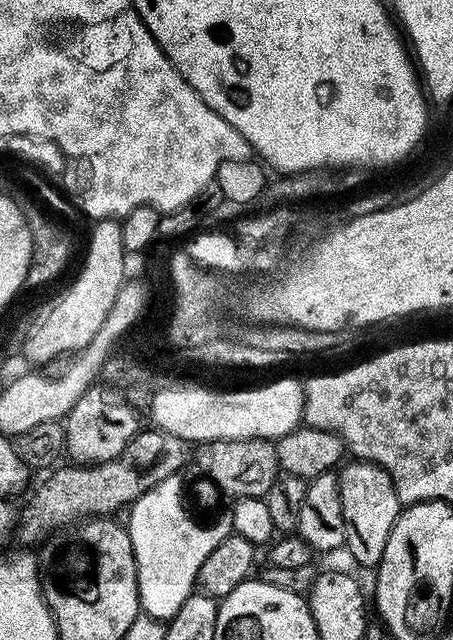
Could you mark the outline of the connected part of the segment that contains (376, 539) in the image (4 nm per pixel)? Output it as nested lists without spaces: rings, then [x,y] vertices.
[[[367,460],[351,463],[345,463],[338,472],[344,543],[346,552],[349,552],[362,567],[372,570],[379,565],[382,554],[386,554],[386,542],[390,539],[390,530],[394,530],[394,522],[400,516],[402,505],[386,469],[378,467],[377,464],[369,464]]]

